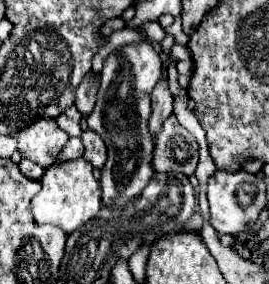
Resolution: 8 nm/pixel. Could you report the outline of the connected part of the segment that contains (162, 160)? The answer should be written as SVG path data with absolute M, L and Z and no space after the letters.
M175 115L167 117L161 131L155 135L155 151L153 151L153 169L155 171L181 171L187 175L195 173L199 161L199 145L185 131Z

